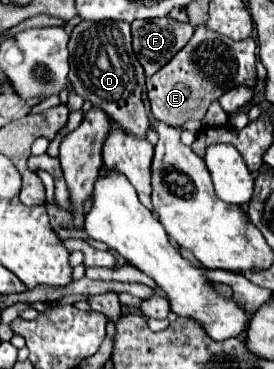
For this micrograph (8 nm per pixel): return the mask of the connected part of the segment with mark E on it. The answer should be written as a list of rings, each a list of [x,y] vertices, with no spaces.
[[[203,25],[195,27],[189,43],[163,69],[147,79],[147,95],[153,117],[169,125],[179,125],[185,119],[203,119],[207,107],[229,89],[237,85],[255,87],[255,49],[257,45],[251,37],[235,41]]]

